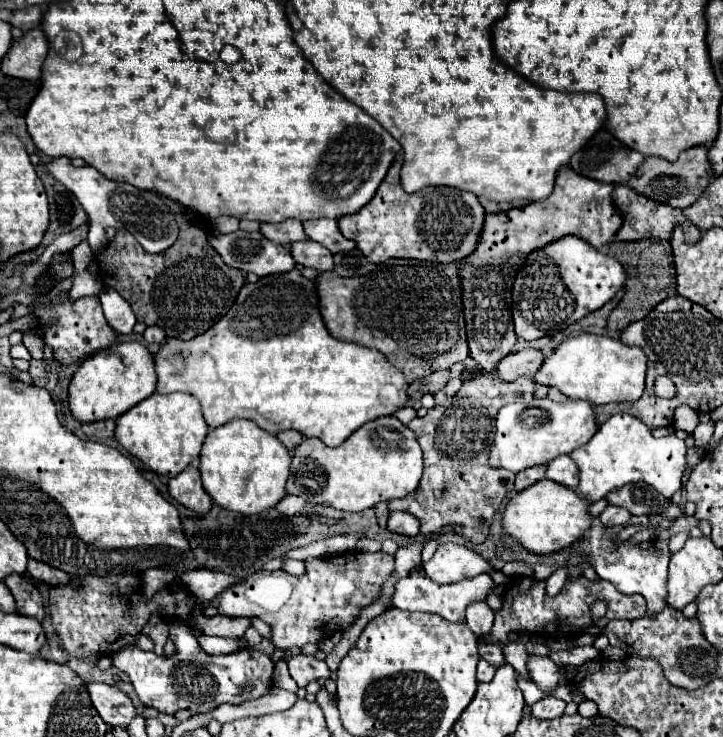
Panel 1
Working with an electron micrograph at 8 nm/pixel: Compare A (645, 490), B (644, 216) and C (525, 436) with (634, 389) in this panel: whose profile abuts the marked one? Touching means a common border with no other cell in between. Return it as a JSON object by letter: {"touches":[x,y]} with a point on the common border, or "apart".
{"A":"apart","B":"apart","C":{"touches":[581,399]}}

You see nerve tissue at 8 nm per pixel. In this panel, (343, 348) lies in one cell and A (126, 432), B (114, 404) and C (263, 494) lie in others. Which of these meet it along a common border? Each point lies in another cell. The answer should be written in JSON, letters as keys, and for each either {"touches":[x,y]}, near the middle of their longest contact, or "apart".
{"A":{"touches":[190,395]},"B":{"touches":[155,372]},"C":{"touches":[246,419]}}

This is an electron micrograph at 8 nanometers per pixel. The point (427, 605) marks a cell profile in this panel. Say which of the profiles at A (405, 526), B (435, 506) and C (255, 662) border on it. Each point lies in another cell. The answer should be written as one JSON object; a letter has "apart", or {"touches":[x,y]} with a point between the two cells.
{"A":"apart","B":"apart","C":"apart"}

